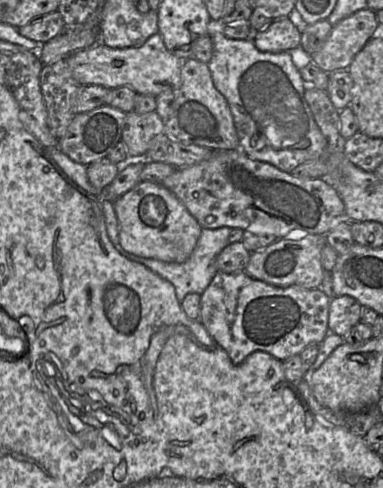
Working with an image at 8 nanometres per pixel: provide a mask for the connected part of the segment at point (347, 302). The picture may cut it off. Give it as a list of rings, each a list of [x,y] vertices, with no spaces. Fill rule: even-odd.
[[[348,295],[335,296],[329,307],[329,333],[346,336],[351,328],[361,322],[363,306]]]

